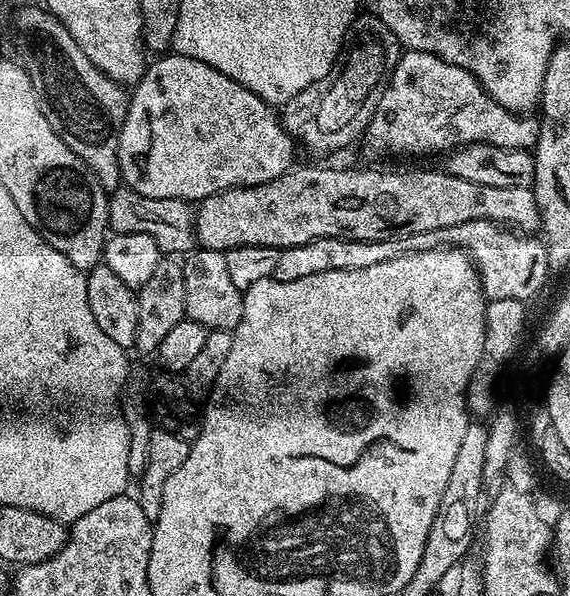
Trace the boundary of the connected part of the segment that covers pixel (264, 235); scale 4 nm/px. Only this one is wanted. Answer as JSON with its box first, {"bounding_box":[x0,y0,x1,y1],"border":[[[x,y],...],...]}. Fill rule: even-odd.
{"bounding_box":[195,165,542,251],"border":[[[305,165],[294,167],[271,179],[267,183],[258,185],[243,185],[239,189],[224,189],[215,195],[205,197],[195,209],[195,237],[206,249],[234,249],[235,247],[271,247],[278,251],[290,249],[303,243],[311,243],[311,239],[323,239],[324,237],[342,237],[343,239],[363,239],[364,241],[389,241],[393,237],[406,237],[423,231],[439,231],[443,227],[455,227],[459,223],[467,223],[475,219],[487,219],[496,221],[498,225],[506,226],[514,231],[520,231],[526,235],[542,228],[541,210],[536,205],[535,195],[530,187],[483,187],[483,183],[470,183],[468,179],[459,179],[455,175],[437,169],[409,169],[406,173],[384,173],[381,169],[324,169],[321,165]]]}

